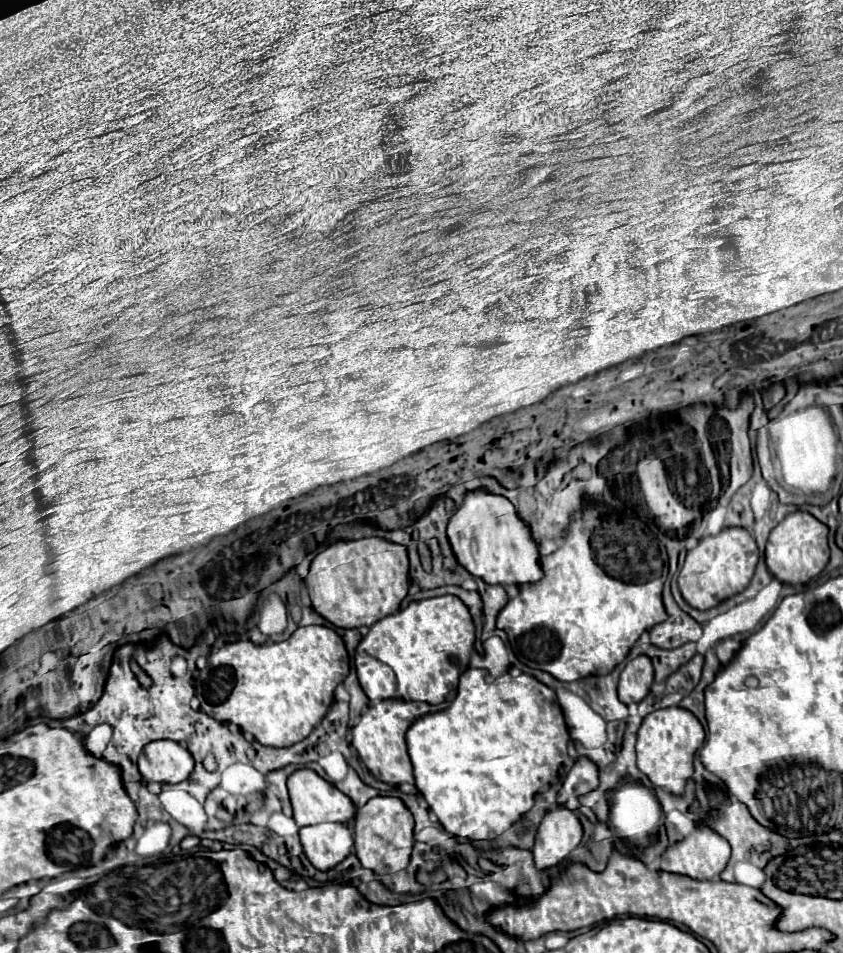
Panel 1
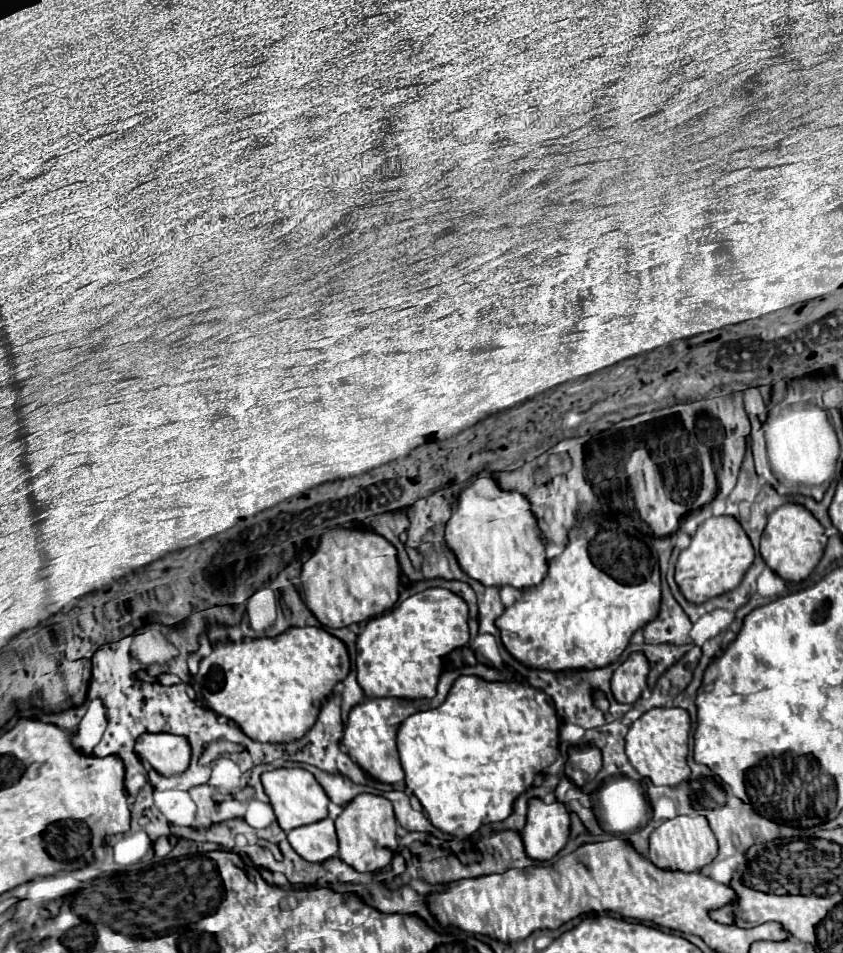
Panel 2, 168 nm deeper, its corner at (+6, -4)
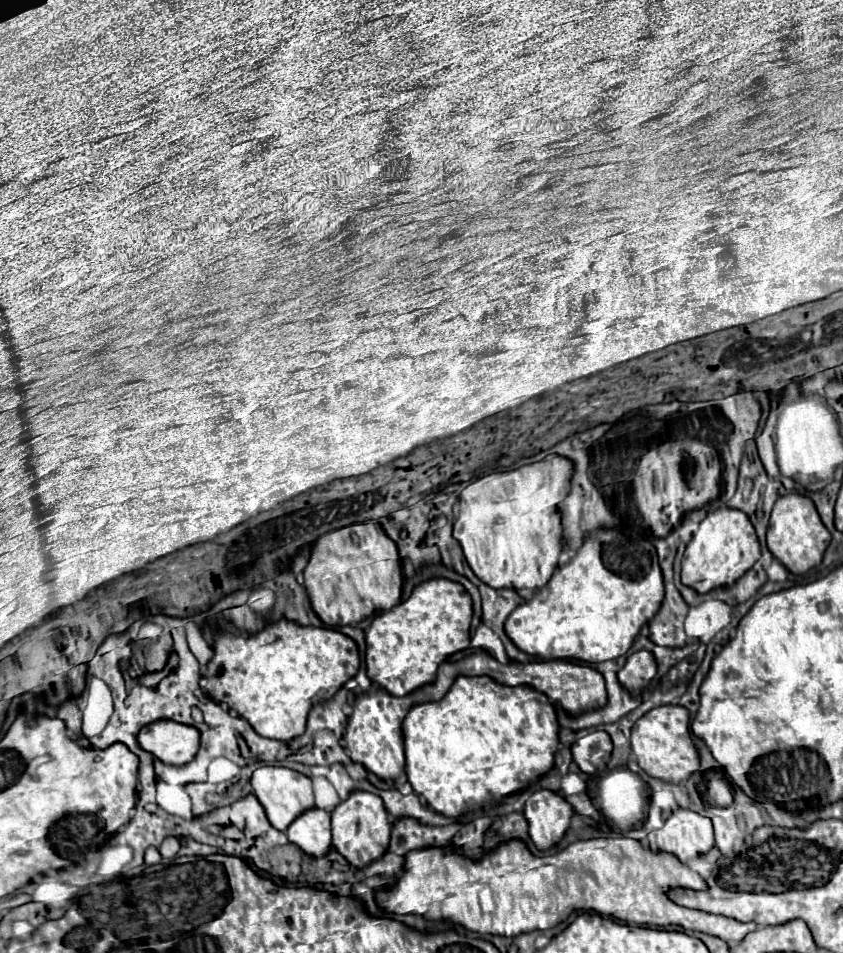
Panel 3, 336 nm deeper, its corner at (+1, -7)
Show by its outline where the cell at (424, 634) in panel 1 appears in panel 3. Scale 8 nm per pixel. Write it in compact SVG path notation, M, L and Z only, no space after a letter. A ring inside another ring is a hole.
M434 577L428 581L422 581L414 587L412 595L396 605L390 611L382 611L374 617L370 629L366 631L366 671L368 677L384 687L390 695L402 697L406 693L412 693L414 689L434 681L438 665L450 657L454 651L462 651L470 647L470 619L473 616L472 599L470 593L456 581Z

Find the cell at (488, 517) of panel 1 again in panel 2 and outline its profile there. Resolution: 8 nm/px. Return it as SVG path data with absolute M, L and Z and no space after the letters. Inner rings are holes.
M479 478L469 488L465 488L459 496L459 504L453 512L453 516L447 522L445 530L447 546L457 556L457 562L461 570L471 576L473 580L481 582L483 586L513 586L513 588L529 588L539 584L547 574L547 558L543 542L539 540L539 528L537 520L529 510L529 502L519 492L505 492L497 486L491 478Z

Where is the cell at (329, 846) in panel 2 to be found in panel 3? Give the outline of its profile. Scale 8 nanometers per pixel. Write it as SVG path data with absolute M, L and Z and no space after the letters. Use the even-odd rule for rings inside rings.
M308 809L298 815L286 829L288 839L312 857L322 857L332 847L330 841L330 815L324 809Z

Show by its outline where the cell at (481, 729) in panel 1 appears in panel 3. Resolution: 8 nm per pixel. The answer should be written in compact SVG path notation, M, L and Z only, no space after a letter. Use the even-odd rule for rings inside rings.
M486 675L456 677L450 691L440 701L414 705L408 711L402 729L406 777L414 791L420 793L434 811L446 817L458 817L486 801L522 791L534 777L540 777L554 767L554 755L558 749L558 721L550 699L534 687L508 687Z

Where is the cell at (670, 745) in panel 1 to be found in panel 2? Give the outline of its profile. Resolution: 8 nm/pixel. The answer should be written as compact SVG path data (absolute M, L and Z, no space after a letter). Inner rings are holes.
M653 708L645 712L639 720L635 720L625 736L629 762L643 778L649 778L655 786L679 786L691 774L685 760L689 752L689 732L691 732L691 718L687 710Z

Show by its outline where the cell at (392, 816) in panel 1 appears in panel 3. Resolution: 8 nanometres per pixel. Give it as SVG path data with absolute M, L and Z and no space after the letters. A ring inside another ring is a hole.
M356 789L348 795L348 799L344 799L340 805L332 809L330 817L332 817L332 845L350 861L350 865L362 869L370 861L382 857L386 845L390 843L390 821L386 817L386 807L378 795Z

